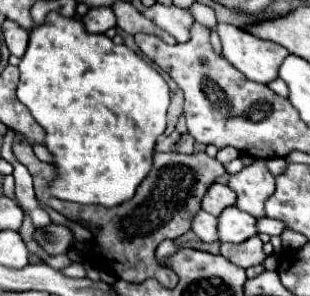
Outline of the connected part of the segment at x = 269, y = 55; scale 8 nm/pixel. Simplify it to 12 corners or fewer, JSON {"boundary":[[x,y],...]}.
{"boundary":[[230,24],[216,26],[222,56],[270,84],[288,50]]}

